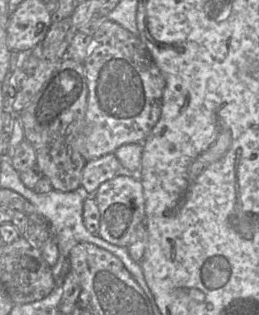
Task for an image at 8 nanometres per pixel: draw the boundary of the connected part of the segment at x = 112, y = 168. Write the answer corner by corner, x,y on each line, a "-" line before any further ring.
113,153
86,162
82,170
81,186
76,191
84,198
94,195
99,186
121,172
121,164

